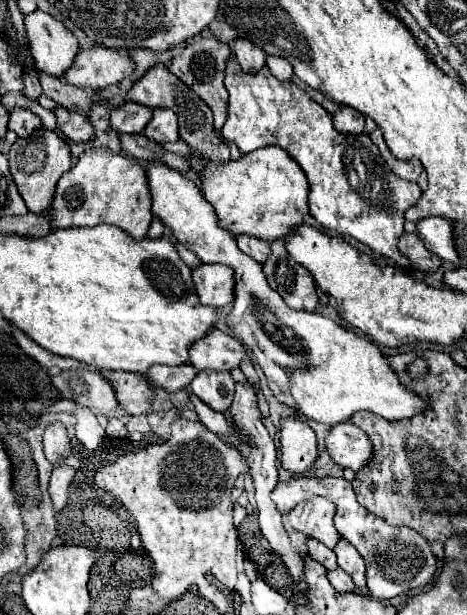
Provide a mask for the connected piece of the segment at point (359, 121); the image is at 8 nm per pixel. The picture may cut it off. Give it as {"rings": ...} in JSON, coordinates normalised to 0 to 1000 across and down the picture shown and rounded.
{"rings":[[[730,176],[713,185],[713,202],[730,218],[773,218],[782,208],[777,189],[756,176]]]}

